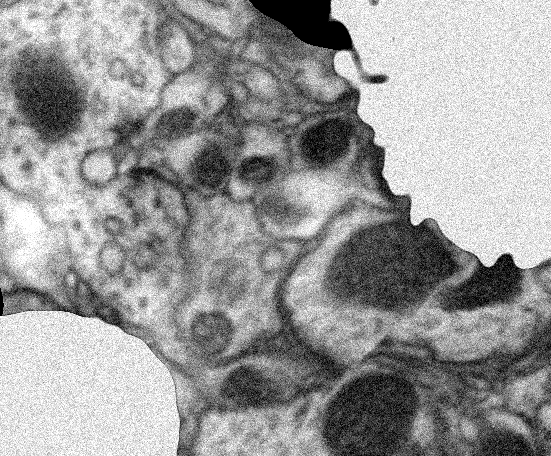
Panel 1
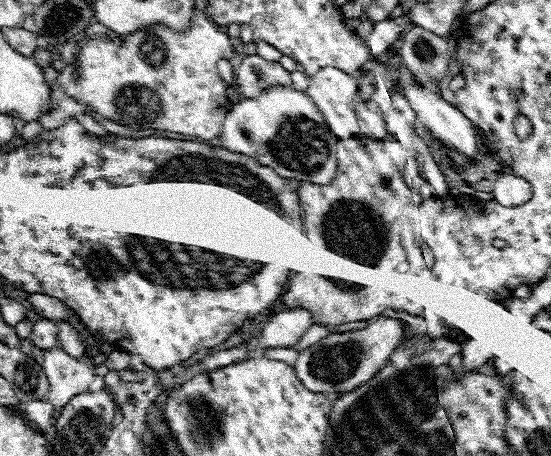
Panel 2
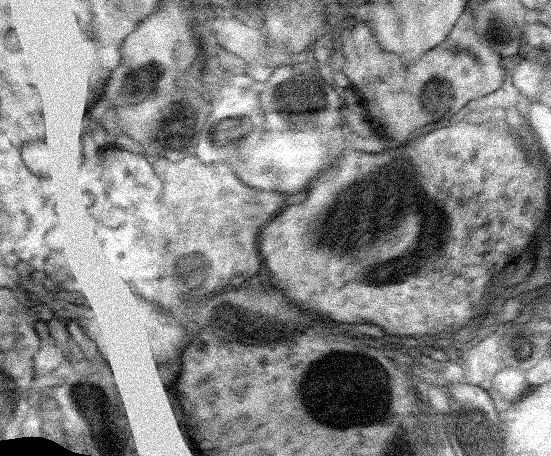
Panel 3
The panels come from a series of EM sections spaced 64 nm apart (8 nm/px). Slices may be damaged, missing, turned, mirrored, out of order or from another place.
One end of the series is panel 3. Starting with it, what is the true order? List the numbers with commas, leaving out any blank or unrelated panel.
3, 1, 2

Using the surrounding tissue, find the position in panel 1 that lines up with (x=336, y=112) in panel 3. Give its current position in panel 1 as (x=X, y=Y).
(x=353, y=163)

